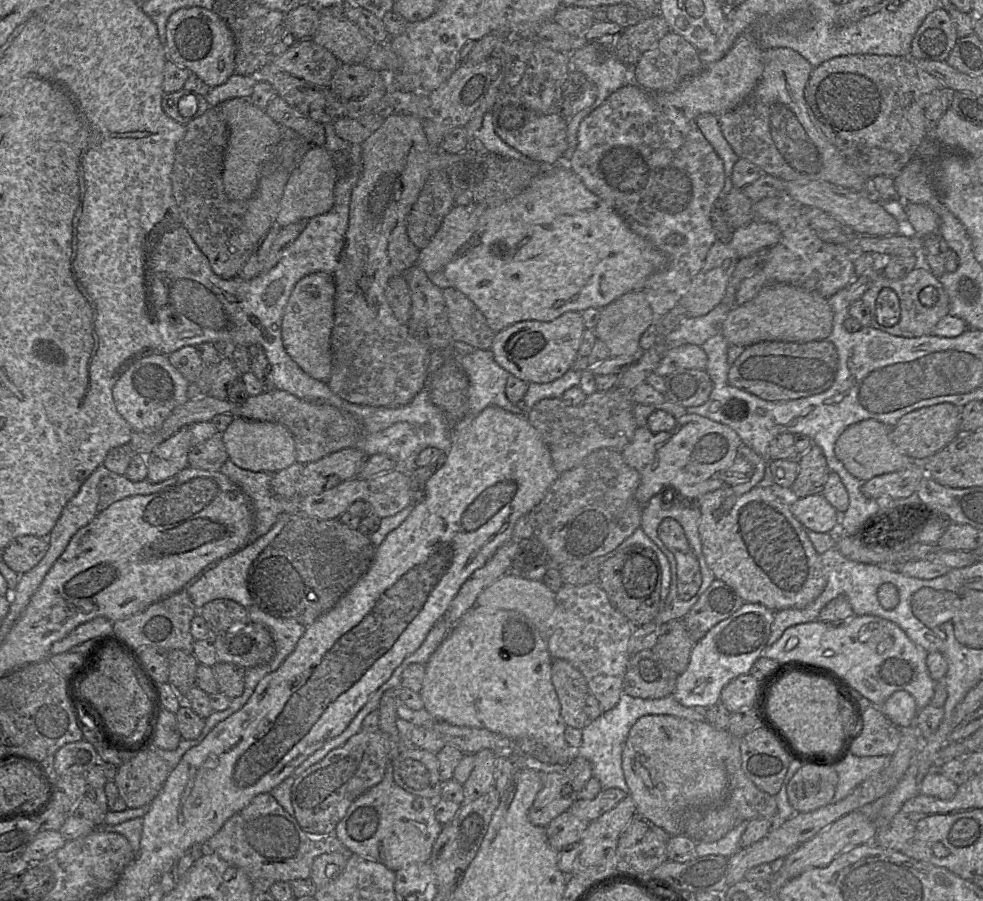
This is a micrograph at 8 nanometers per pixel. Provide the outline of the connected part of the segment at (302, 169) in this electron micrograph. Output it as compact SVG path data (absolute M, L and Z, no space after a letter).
M312 146L290 175L275 223L284 228L329 212L334 205L334 185L337 178L338 169L332 161L331 153L323 146Z

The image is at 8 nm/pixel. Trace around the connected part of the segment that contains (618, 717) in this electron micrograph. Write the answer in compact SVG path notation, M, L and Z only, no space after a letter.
M622 692L615 707L603 712L598 718L589 720L582 728L582 741L577 749L577 755L590 762L592 776L599 780L602 790L618 788L629 793L622 769L622 751L631 727L644 715L671 715L690 721L706 721L706 717L693 708L681 705L673 694L660 699L642 699Z

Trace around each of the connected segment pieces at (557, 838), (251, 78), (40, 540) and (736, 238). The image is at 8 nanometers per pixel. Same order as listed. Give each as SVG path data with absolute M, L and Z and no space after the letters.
M565 811L545 827L548 842L555 850L579 842L589 823Z
M234 72L225 83L211 88L204 98L210 107L233 98L250 99L257 81L256 75L239 75Z
M24 535L12 539L1 551L1 555L11 570L22 575L41 561L48 548L48 537Z
M753 219L746 226L734 229L728 244L736 251L740 259L761 249L770 249L780 239L781 231L777 225Z

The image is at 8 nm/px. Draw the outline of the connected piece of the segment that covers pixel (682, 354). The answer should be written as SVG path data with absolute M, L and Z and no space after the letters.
M685 343L667 351L654 370L665 377L678 369L706 370L707 355L701 346Z

